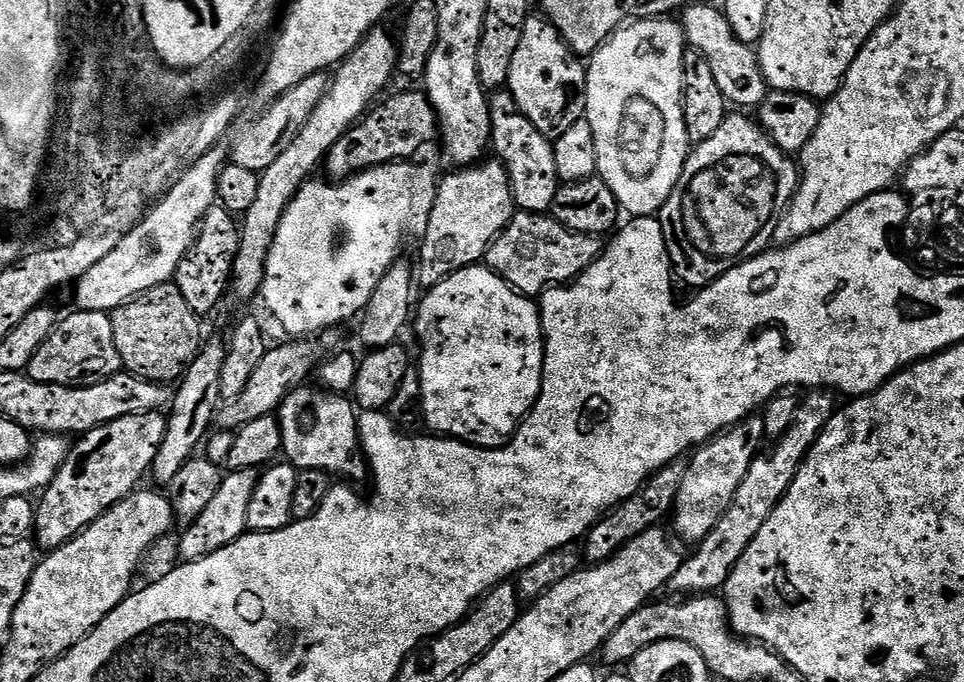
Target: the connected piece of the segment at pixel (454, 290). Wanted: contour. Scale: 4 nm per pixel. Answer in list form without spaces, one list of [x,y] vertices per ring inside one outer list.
[[[473,266],[463,268],[457,272],[451,272],[442,282],[438,282],[433,288],[423,293],[418,307],[414,312],[414,328],[416,324],[416,336],[424,349],[420,352],[420,398],[422,412],[424,408],[424,420],[429,424],[431,431],[443,434],[449,438],[462,438],[466,444],[474,444],[478,448],[502,448],[505,443],[516,435],[516,429],[531,412],[536,404],[536,399],[542,390],[542,378],[544,377],[544,327],[540,321],[540,309],[535,299],[529,298],[511,288],[499,274],[493,272],[487,266]]]

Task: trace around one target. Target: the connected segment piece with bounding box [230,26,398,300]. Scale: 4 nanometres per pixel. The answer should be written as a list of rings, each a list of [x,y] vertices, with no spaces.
[[[380,26],[373,28],[362,43],[339,64],[334,72],[336,77],[330,80],[318,106],[308,115],[308,121],[300,125],[286,150],[282,150],[282,154],[278,154],[278,158],[274,158],[274,162],[270,162],[270,166],[266,166],[266,170],[260,173],[258,198],[250,206],[250,210],[243,213],[240,224],[240,249],[232,267],[230,288],[242,299],[248,300],[255,292],[257,295],[263,289],[266,258],[270,258],[270,246],[274,246],[282,214],[286,214],[300,187],[313,179],[312,171],[319,164],[321,167],[325,163],[334,142],[338,142],[338,138],[347,134],[349,128],[373,107],[374,101],[381,95],[379,92],[391,82],[392,72],[394,76],[397,71],[397,41],[392,41],[391,34],[383,32],[382,29]]]

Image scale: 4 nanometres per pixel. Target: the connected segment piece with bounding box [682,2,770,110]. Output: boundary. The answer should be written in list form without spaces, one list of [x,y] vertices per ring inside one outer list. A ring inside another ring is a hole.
[[[691,3],[688,8],[683,11],[684,16],[683,29],[685,35],[685,43],[693,50],[703,54],[713,71],[714,79],[717,81],[718,90],[722,90],[724,99],[729,105],[738,107],[740,110],[748,110],[744,108],[759,109],[760,103],[764,101],[764,97],[768,95],[770,89],[764,75],[760,69],[760,58],[757,51],[749,44],[744,44],[730,29],[730,24],[726,21],[723,11],[719,7],[712,7],[708,4]]]

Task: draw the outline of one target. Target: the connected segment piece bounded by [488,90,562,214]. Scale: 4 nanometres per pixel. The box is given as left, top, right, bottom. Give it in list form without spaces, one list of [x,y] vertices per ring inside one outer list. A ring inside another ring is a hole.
[[[496,90],[491,93],[488,109],[492,119],[491,147],[494,149],[495,159],[503,164],[506,174],[510,178],[510,190],[517,209],[522,212],[551,213],[554,198],[562,186],[562,181],[558,178],[558,166],[554,162],[553,141],[544,136],[542,130],[538,130],[538,126],[534,126],[534,122],[530,122],[530,118],[526,118],[526,114],[522,114],[522,110],[518,110],[514,98],[506,90]]]

